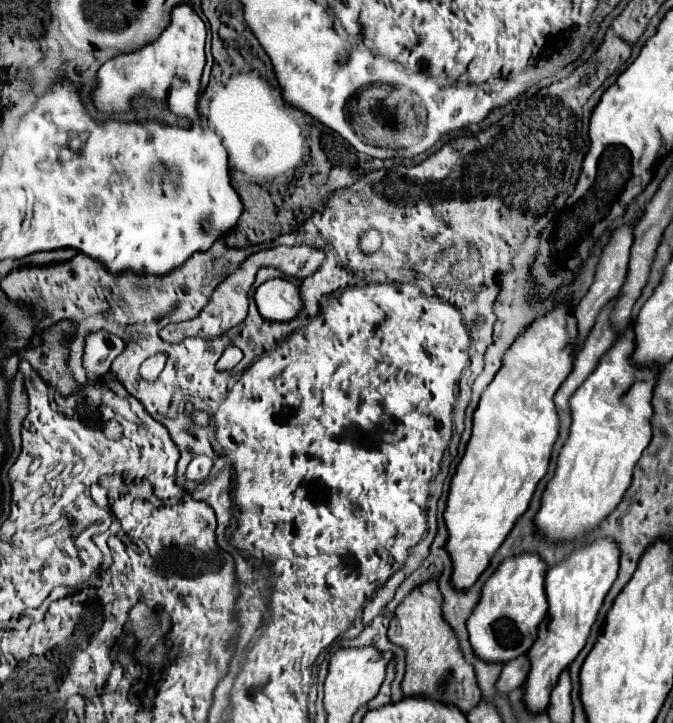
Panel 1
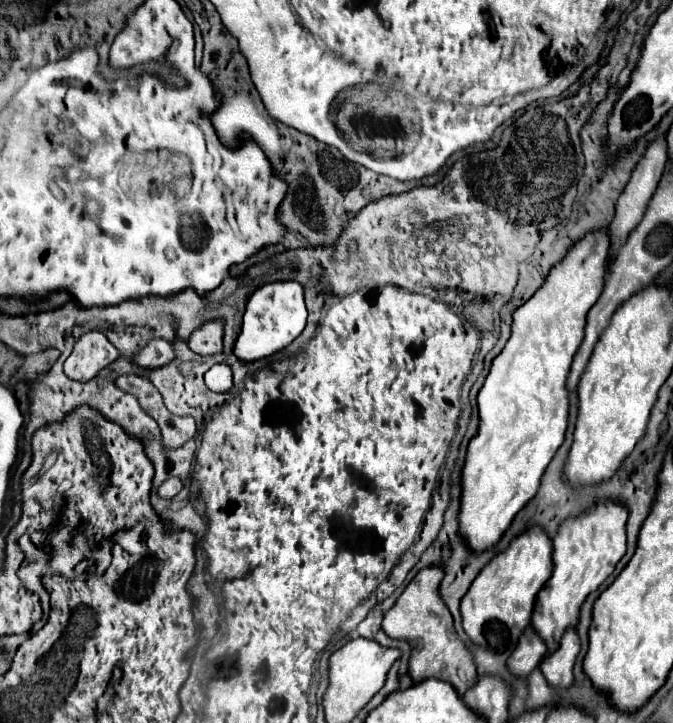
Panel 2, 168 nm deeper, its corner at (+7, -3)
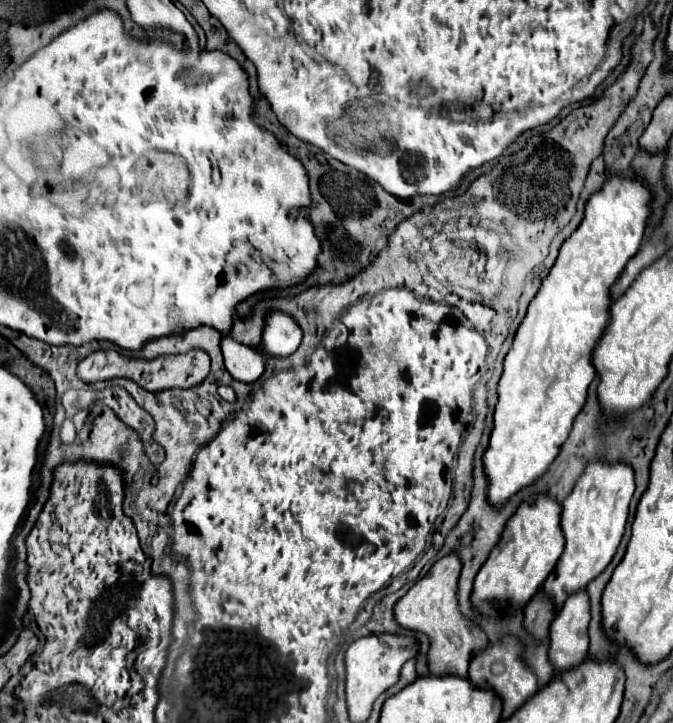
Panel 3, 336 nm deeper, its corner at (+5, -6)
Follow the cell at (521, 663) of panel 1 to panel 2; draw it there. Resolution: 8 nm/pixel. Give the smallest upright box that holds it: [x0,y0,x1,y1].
[507,628,545,676]

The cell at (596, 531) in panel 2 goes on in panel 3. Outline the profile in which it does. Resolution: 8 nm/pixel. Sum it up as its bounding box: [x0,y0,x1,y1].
[543,461,635,609]

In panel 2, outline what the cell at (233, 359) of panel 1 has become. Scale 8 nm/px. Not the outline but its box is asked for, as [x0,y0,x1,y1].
[205,364,231,392]

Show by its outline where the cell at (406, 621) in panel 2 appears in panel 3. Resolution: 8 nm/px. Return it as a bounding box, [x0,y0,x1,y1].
[395,553,489,677]

